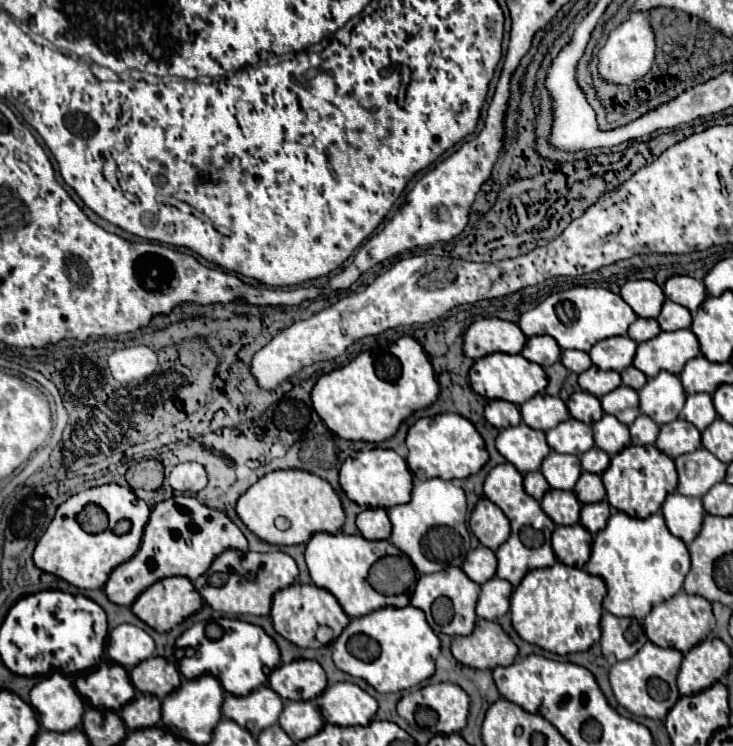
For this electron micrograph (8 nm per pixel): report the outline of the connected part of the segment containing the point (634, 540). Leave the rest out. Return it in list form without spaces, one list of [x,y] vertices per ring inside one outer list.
[[[615,510],[611,514],[611,518],[607,520],[607,526],[595,536],[593,546],[591,546],[591,558],[585,568],[589,574],[605,580],[607,596],[603,600],[603,608],[607,612],[611,612],[615,616],[627,616],[627,618],[645,618],[655,604],[669,600],[671,596],[675,596],[681,590],[683,580],[689,572],[689,552],[687,552],[685,542],[681,538],[675,538],[667,530],[665,520],[659,512],[641,520],[641,518],[631,518],[631,516]]]

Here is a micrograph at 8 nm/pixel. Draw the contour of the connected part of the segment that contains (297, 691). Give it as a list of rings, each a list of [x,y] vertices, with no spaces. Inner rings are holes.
[[[293,660],[279,664],[269,676],[271,688],[283,700],[315,700],[327,686],[327,678],[319,662]]]

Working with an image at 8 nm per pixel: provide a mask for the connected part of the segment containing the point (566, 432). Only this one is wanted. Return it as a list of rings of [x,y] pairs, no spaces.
[[[567,418],[559,426],[551,428],[547,432],[547,444],[555,452],[575,454],[575,456],[581,456],[583,452],[587,452],[589,448],[595,446],[591,428],[575,418]]]

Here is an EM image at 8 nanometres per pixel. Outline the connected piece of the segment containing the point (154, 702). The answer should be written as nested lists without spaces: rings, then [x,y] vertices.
[[[139,694],[121,710],[121,718],[129,730],[151,728],[161,720],[161,702],[155,696]]]

